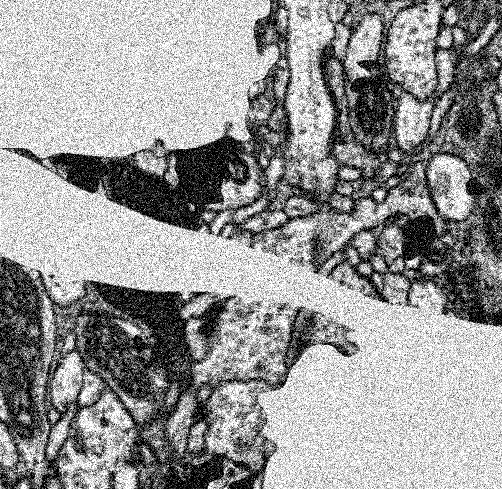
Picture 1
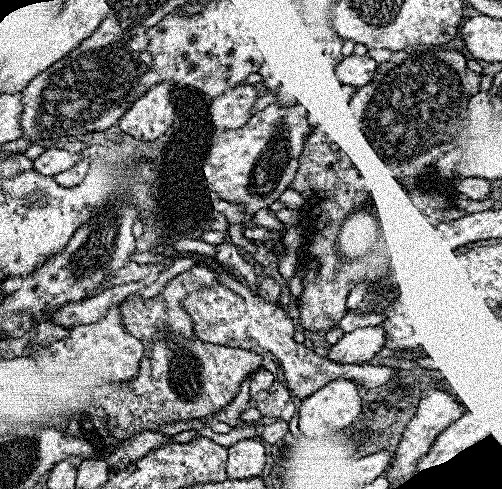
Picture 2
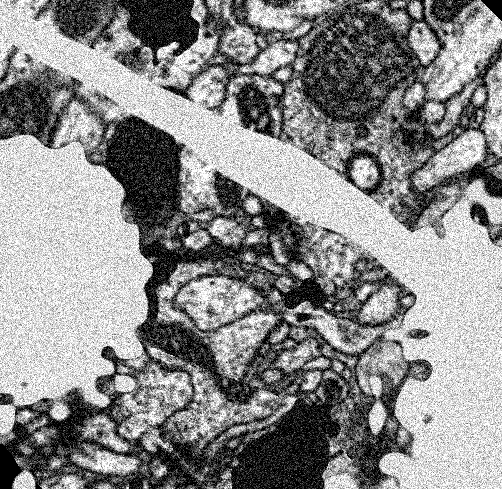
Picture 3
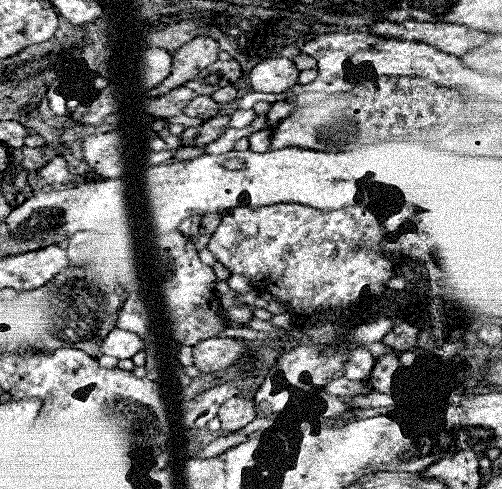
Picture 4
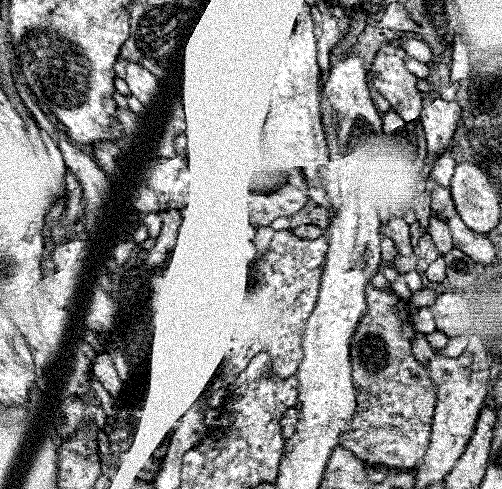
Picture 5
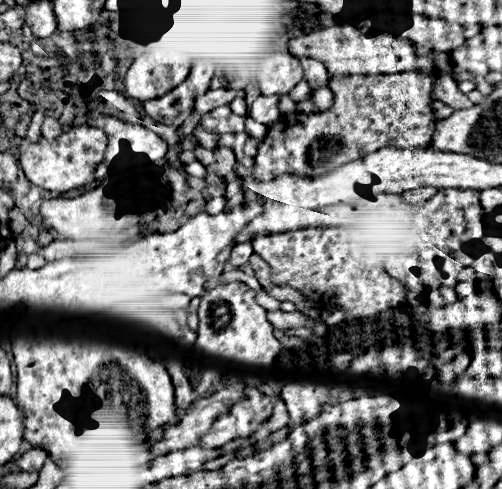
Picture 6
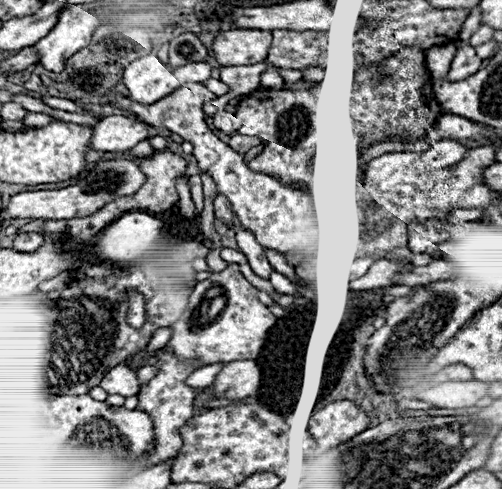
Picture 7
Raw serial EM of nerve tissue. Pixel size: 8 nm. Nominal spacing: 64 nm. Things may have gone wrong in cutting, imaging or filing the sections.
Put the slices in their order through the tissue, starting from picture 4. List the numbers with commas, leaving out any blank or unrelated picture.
4, 5, 6, 1, 7, 2, 3

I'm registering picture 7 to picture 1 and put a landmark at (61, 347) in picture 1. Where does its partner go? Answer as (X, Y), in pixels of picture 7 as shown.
(409, 409)

